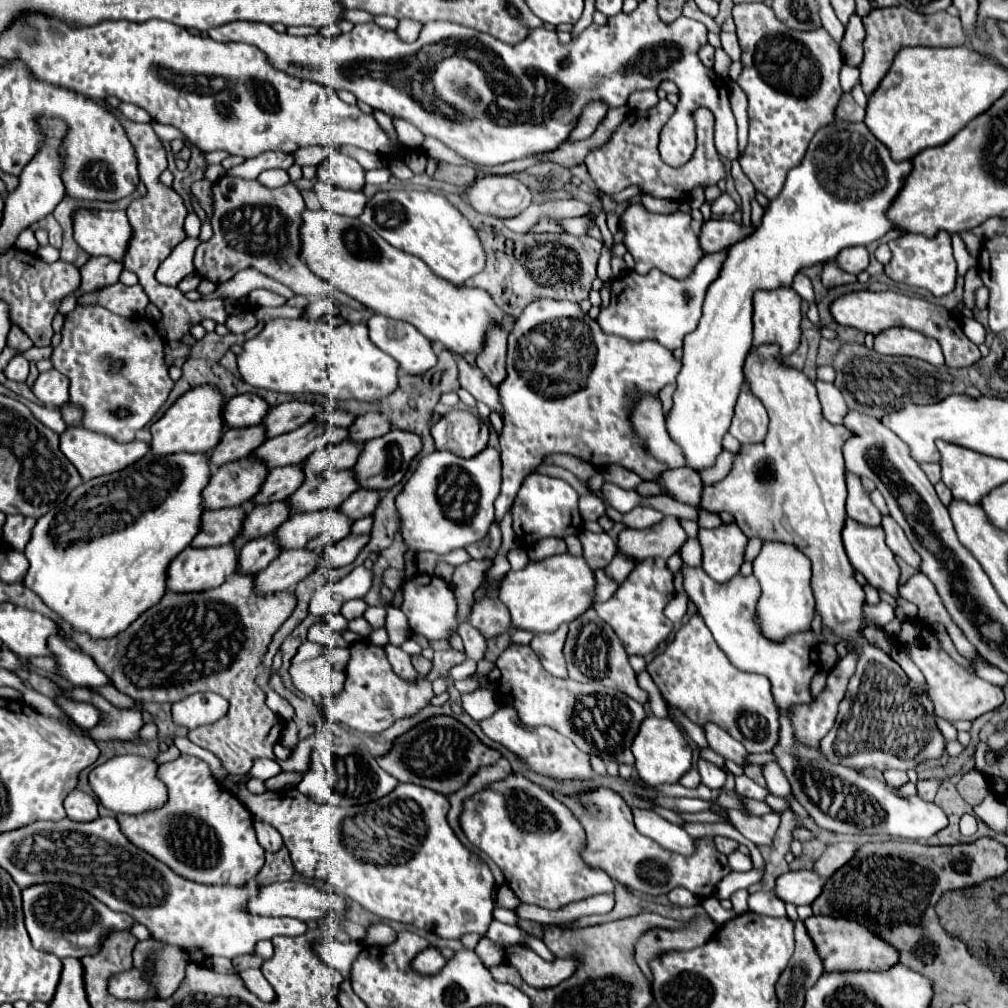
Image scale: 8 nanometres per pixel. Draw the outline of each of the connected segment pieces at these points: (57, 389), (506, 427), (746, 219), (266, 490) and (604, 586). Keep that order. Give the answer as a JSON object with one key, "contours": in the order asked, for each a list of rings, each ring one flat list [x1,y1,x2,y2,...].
{"contours":[[[45,371,39,373,31,385,31,391,43,405,63,407,63,403,69,399,69,379,59,371]],[[537,299,533,303,529,303,523,313,515,319,515,327,509,333,509,343,507,343,507,377,497,385,497,393,501,399,501,407,503,407,503,431,499,435,499,443,501,443,501,457,503,457,503,487,501,487,501,495,495,501,495,521,497,525,503,521,505,513,513,507,515,495,519,491,519,485,523,483,523,479,531,473,537,471,537,467,543,463,543,459,547,455,553,453,567,453,573,457,579,457,581,461,591,463,595,469,605,469,609,465,621,465,633,473,637,473,641,479,655,479,661,475,661,471,667,471,669,467,665,467,665,463,657,463,657,459,653,459,653,455,649,455,649,451,645,451,645,447,641,447,641,439,639,435,635,435,633,423,631,423,631,411,633,405,637,403,637,399,641,399,645,393,651,395,659,395,659,391,667,385,673,383,677,373,681,369,681,361,673,357,673,353,665,347,661,347,659,343,653,341,639,341,639,343,631,343,623,337,617,335,607,335,603,333,603,329,599,327,599,323,595,319,591,319,587,313,581,311,579,303,571,303,571,301,553,301,553,299]],[[737,159,732,161,731,175,734,179,735,187,741,197,742,225,743,227,748,227,751,224,750,202,755,199,756,189,742,171]],[[289,465,289,467,275,467,269,471,267,481,263,483,259,495,253,497,251,505,257,503,271,503,271,501,281,501,293,495,297,487,305,481,305,471,303,465]],[[603,571,603,579,601,577,597,577,597,601,605,601,605,599,609,599,615,591,617,591,617,587,619,587,619,583,617,581,613,581,605,571]]]}

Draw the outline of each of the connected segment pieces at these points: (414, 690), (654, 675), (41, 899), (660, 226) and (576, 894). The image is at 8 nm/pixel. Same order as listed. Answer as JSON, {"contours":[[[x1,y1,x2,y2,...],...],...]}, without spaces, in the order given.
{"contours":[[[355,641,349,647,349,663,345,667,345,689,339,695,325,697,319,705,323,719,333,725,345,725,363,733,381,733,389,729,395,721,413,717,419,713,433,697,431,683,421,679,417,683,407,683,393,673,393,667,387,661,382,647,371,641]],[[695,613,687,625,675,633,675,639,667,645,667,649,647,665,647,673,659,687,665,701,679,707,697,725,717,723,749,753,767,753,777,745,779,713,773,703,769,679,733,667,733,663,717,647,699,613]],[[41,883,25,887,21,891,21,897,27,933,33,947,45,953,53,953,59,959,81,959,85,955,97,955,107,935,111,935,113,931,129,931,135,923,135,919,131,919,129,915,111,911,109,907,105,907,105,903,93,899,93,895,89,895,87,891,81,891,77,887,65,887,61,883]],[[631,203,621,219,621,229,625,231,627,251,635,259,635,271,639,275,647,275,651,269,659,269,673,279,685,279,693,273,693,267,699,259,705,257,701,245,697,243,697,235,689,229,691,213,673,213,673,215,655,215,649,213,641,203]],[[513,773,507,779,493,783,487,791,481,791,467,799,461,815,461,827,467,839,497,863,505,875,505,883,521,903,557,911,569,903,599,893,613,893,611,877,601,869,589,867,581,857,581,851,585,849,585,829,575,819,575,815,561,801,527,781,523,775]]]}

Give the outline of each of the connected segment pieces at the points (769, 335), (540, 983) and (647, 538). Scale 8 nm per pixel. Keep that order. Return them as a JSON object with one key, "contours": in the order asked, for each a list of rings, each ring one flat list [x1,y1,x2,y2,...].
{"contours":[[[781,287,777,291,757,291,753,299,753,349,761,345,777,345,779,359,787,359,801,341,801,297,791,287]],[[523,945,507,947,505,959,511,967,517,969,523,981,535,989,555,987,561,981,569,979,579,967,577,959,555,959,553,963,549,963,541,959,535,951,529,951,529,947,523,947]],[[665,517,657,525,649,529,623,529,619,533,619,551,641,559,647,557,661,557,669,559,677,553,687,539,681,523,675,517]]]}

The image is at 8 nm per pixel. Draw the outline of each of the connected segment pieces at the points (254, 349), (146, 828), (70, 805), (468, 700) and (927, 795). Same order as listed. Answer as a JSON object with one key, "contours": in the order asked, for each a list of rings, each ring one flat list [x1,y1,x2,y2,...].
{"contours":[[[273,319,265,325,265,329,243,343,243,353,237,355,237,367,239,367,239,373,243,377,245,383,253,385,253,387,261,387,261,389,271,389,271,391,279,391,279,393,317,393,317,395,325,395,333,401,349,401,349,399,357,399,357,401,379,401,381,397,389,395,391,391,395,391,398,387,397,370,399,369,397,361,391,359,389,355,385,355,383,351,379,351,369,335,367,335,367,327,363,323,357,323,357,325,351,325,351,323,345,323,345,325,339,325,339,327,333,327,329,323,313,323,313,321,305,321,305,319]],[[179,755,175,761,163,763,159,769,159,777,169,789,169,803,159,811,143,815,117,815,117,821,125,837,139,849,153,855,155,859,161,859,183,879,201,885,231,885,231,887,241,887,253,881,265,863,265,851,257,843,257,835,253,831,253,815,249,815,249,809,231,791,227,791,213,779,209,765,199,757]],[[75,789,67,795,65,811,71,821,93,821,99,817,97,801,79,789]],[[477,689,477,691,469,693,469,695,463,695,463,709,475,721,487,719,487,717,491,717,497,711,495,695,491,691,483,691,483,689]],[[925,779,925,781,917,781,917,789,919,789,919,797,925,801,933,801,939,785,943,781,941,779]]]}

